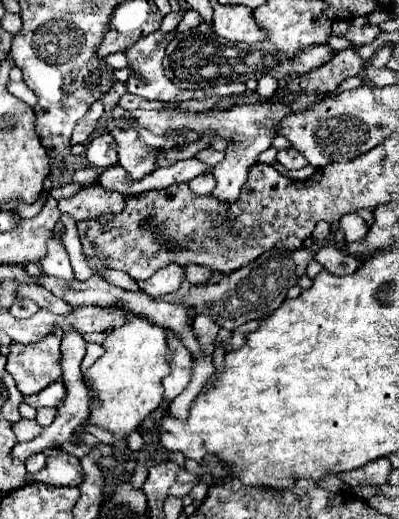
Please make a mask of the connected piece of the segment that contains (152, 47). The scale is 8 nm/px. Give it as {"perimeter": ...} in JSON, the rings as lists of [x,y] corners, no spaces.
{"perimeter":[[[152,32],[150,36],[146,36],[144,40],[138,40],[136,46],[132,46],[126,56],[130,60],[130,68],[132,68],[132,74],[126,82],[128,86],[128,92],[136,94],[136,96],[142,96],[146,100],[160,100],[160,102],[180,102],[180,100],[208,100],[208,98],[224,98],[224,96],[236,96],[236,94],[242,94],[246,90],[244,84],[216,84],[216,86],[210,86],[210,88],[198,88],[198,90],[182,90],[178,88],[176,84],[172,84],[166,76],[164,76],[164,68],[162,68],[162,58],[164,58],[164,50],[166,50],[166,44],[168,40],[172,40],[176,32],[170,32],[170,34],[160,34],[160,32]]]}

